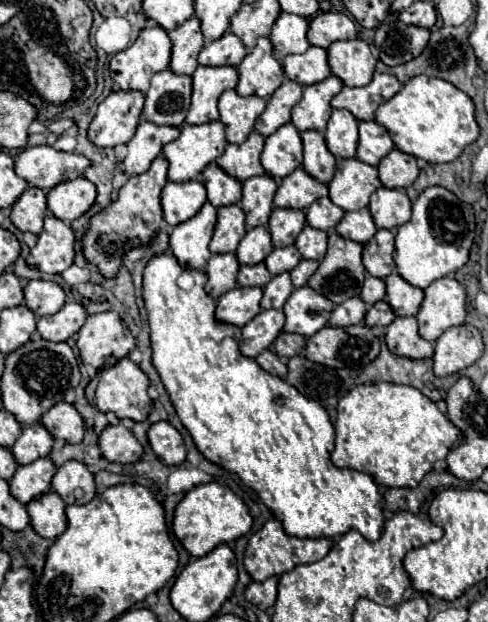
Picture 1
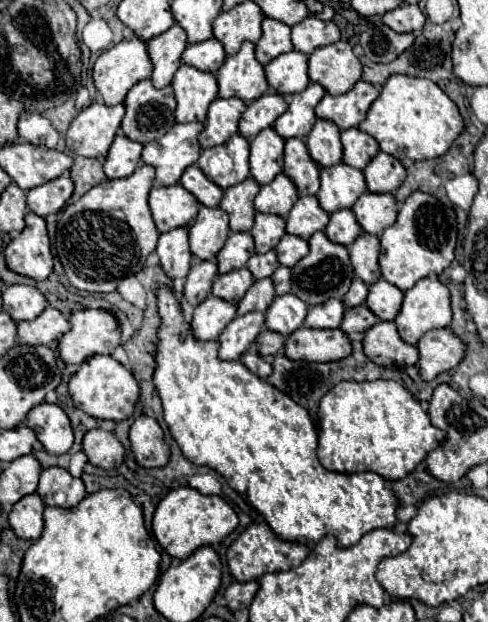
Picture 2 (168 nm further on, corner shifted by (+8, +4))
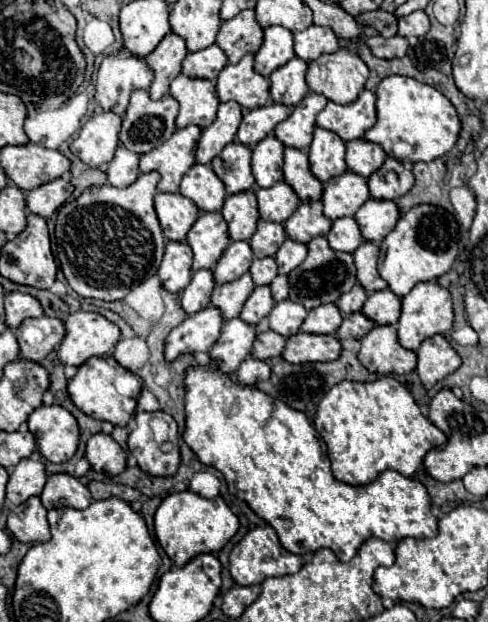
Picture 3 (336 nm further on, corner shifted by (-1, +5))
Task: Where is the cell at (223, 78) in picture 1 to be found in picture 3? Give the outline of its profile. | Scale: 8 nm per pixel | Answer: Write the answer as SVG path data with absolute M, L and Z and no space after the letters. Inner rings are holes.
M178 75L170 83L168 91L180 105L180 113L176 117L176 127L182 129L190 123L198 127L208 127L216 119L218 97L212 81L206 79L190 79L186 75Z

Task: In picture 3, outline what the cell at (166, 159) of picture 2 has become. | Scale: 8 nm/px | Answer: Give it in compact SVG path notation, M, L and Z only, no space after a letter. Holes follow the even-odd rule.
M196 125L176 129L170 141L162 143L154 151L140 157L140 171L160 173L160 183L156 187L160 193L178 191L184 173L194 165L194 151L198 139L200 139L200 127Z

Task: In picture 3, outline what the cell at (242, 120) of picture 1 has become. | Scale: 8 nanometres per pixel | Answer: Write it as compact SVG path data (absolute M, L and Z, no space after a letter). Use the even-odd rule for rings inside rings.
M234 101L220 103L216 121L202 129L200 141L196 145L196 163L210 163L220 151L236 139L238 125L242 121L242 107Z

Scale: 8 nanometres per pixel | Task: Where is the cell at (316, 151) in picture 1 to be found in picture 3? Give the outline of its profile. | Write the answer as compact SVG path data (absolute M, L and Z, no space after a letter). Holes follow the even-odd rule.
M284 149L284 183L288 183L302 203L320 201L322 183L310 173L308 155L300 149Z

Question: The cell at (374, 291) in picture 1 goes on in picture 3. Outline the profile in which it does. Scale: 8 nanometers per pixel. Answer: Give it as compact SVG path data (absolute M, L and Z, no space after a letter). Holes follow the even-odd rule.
M354 285L352 291L344 293L344 295L338 299L336 305L338 305L338 309L340 309L342 315L350 315L350 313L360 311L362 305L364 305L364 301L366 301L366 291L364 291L360 285Z

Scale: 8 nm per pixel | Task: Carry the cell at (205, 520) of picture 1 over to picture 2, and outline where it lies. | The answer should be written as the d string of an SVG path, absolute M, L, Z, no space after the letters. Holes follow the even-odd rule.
M181 486L171 490L157 506L153 514L153 534L159 544L173 556L185 560L201 546L211 546L221 542L227 534L235 530L239 518L235 510L221 496L205 496L191 486Z

